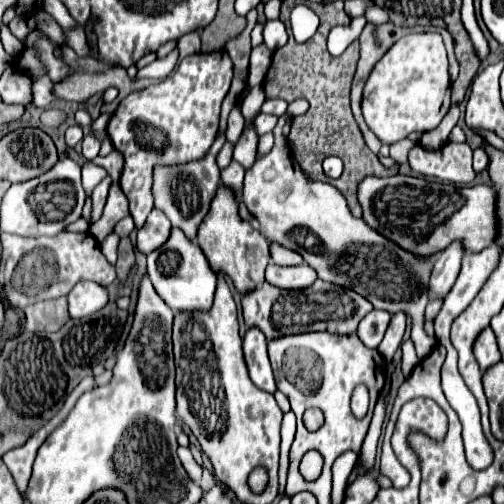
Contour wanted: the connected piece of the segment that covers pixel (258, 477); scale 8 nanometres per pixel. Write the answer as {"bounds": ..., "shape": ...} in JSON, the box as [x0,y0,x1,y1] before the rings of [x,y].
{"bounds":[248,468,268,494],"shape":[[[255,468],[248,478],[248,484],[253,492],[260,494],[263,492],[268,481],[268,475],[265,468]]]}

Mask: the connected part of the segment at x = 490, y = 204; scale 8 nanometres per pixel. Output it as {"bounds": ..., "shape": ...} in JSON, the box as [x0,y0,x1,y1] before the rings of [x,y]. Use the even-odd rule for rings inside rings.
{"bounds":[358,174,498,256],"shape":[[[394,174],[388,178],[368,176],[358,184],[358,200],[364,208],[364,220],[374,230],[378,230],[392,242],[400,244],[404,250],[410,250],[420,256],[432,256],[434,252],[444,250],[454,240],[464,240],[468,252],[480,252],[492,246],[498,236],[496,190],[492,186],[454,186],[454,184],[428,182],[424,178],[412,178],[402,174]]]}

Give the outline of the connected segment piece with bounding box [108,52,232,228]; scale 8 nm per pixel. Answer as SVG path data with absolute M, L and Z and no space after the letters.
M210 52L210 54L192 54L186 56L178 66L176 72L172 72L166 80L148 86L144 90L132 92L126 96L116 112L112 114L108 122L108 136L118 152L124 154L124 170L120 178L120 186L130 200L130 214L136 222L136 228L140 228L150 210L152 210L152 168L156 164L182 164L190 160L198 160L208 152L208 148L214 144L218 134L218 118L220 118L220 104L224 96L228 94L232 82L232 62L226 52Z

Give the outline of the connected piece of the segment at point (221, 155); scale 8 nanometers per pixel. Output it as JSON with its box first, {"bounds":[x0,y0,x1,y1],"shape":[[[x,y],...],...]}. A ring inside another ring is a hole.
{"bounds":[216,142,236,168],"shape":[[[224,142],[222,150],[218,152],[218,158],[216,158],[216,162],[218,162],[220,168],[226,168],[226,166],[232,162],[232,148],[234,148],[234,146],[236,146],[234,142]]]}

